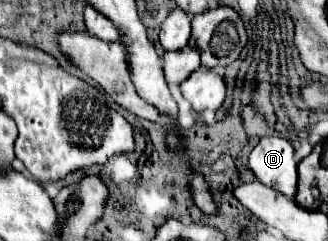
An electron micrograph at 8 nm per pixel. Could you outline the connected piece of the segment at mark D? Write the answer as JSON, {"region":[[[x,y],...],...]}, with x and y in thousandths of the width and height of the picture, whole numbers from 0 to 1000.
{"region":[[[796,568],[759,643],[759,693],[784,751],[857,793],[875,817],[905,801],[899,618],[863,568]]]}

